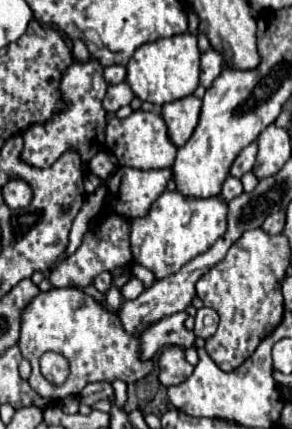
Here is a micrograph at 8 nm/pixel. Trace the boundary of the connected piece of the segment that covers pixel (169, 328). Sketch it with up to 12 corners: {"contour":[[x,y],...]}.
{"contour":[[185,311],[149,327],[139,341],[139,355],[151,359],[173,343],[193,347],[195,335],[183,329]]}

